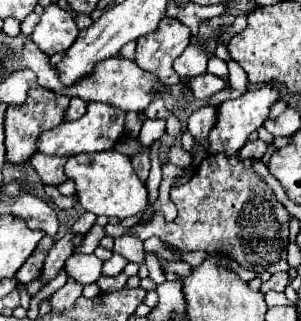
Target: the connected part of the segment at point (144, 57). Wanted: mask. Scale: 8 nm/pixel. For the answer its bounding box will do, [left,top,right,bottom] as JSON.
[134,18,190,85]

